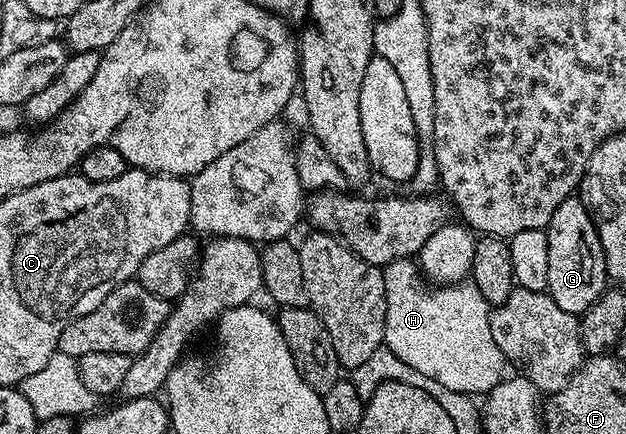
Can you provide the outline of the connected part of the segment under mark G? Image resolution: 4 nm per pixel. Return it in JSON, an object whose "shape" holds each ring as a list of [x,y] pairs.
{"shape":[[[573,196],[558,204],[546,229],[550,244],[550,280],[546,292],[554,300],[554,304],[562,308],[562,312],[582,316],[610,286],[602,240],[598,240],[598,228],[583,202],[579,197]]]}

